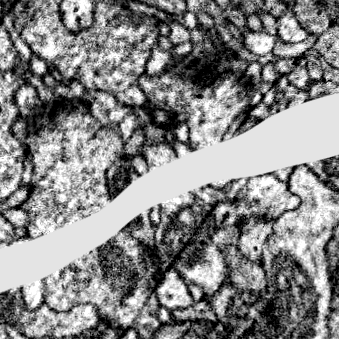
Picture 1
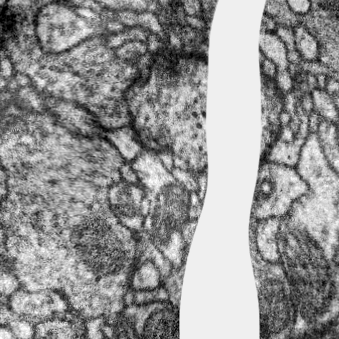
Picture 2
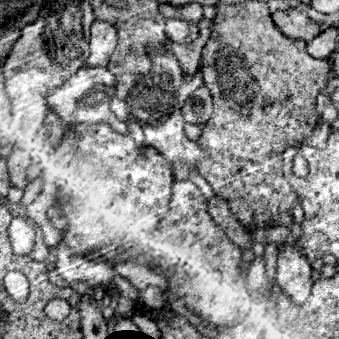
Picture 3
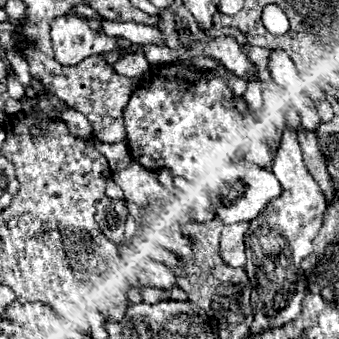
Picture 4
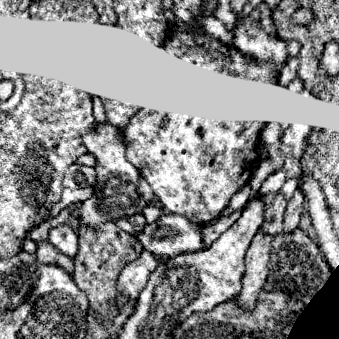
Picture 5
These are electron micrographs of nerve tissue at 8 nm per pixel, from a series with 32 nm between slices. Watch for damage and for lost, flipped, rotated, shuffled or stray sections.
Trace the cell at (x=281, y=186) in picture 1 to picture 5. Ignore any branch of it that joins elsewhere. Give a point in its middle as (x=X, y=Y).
(x=175, y=236)

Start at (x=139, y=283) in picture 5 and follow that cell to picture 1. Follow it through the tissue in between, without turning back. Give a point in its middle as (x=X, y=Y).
(x=253, y=233)

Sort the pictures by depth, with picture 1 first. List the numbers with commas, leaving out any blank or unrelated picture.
1, 2, 4, 3, 5

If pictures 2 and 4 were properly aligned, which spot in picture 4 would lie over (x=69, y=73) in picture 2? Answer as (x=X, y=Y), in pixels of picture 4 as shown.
(x=80, y=85)

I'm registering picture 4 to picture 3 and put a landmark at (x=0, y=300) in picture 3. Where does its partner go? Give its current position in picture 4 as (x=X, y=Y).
(x=288, y=3)

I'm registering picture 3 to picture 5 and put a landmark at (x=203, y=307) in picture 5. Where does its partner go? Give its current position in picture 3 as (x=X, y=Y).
(x=31, y=28)

